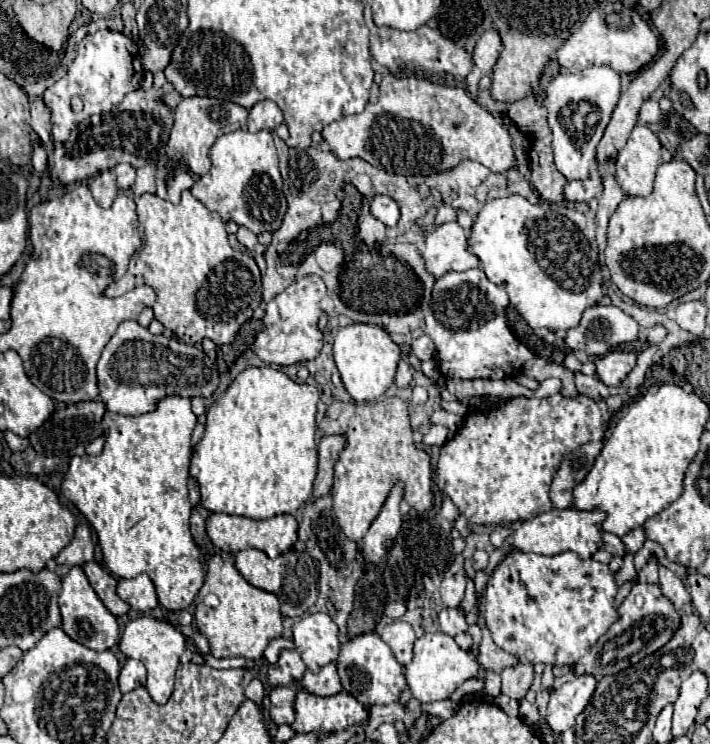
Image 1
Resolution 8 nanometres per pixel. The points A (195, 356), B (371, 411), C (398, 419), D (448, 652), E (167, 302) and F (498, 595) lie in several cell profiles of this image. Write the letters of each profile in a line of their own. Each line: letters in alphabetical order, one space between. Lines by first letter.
A
B C
D
E
F

